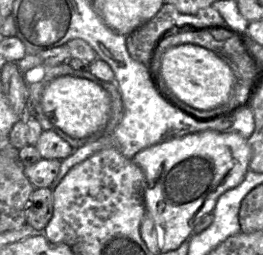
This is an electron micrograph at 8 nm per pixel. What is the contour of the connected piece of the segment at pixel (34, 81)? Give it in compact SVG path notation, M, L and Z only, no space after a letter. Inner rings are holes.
M27 53L21 60L17 61L16 64L27 84L25 117L34 117L41 125L43 131L54 131L63 140L68 142L74 150L93 143L103 136L103 131L98 131L88 137L80 139L70 137L61 129L54 126L47 118L41 105L42 96L46 86L60 76L71 76L90 80L105 89L111 98L121 95L116 82L102 81L89 71L74 70L68 63L62 63L57 66L44 65L38 54Z

